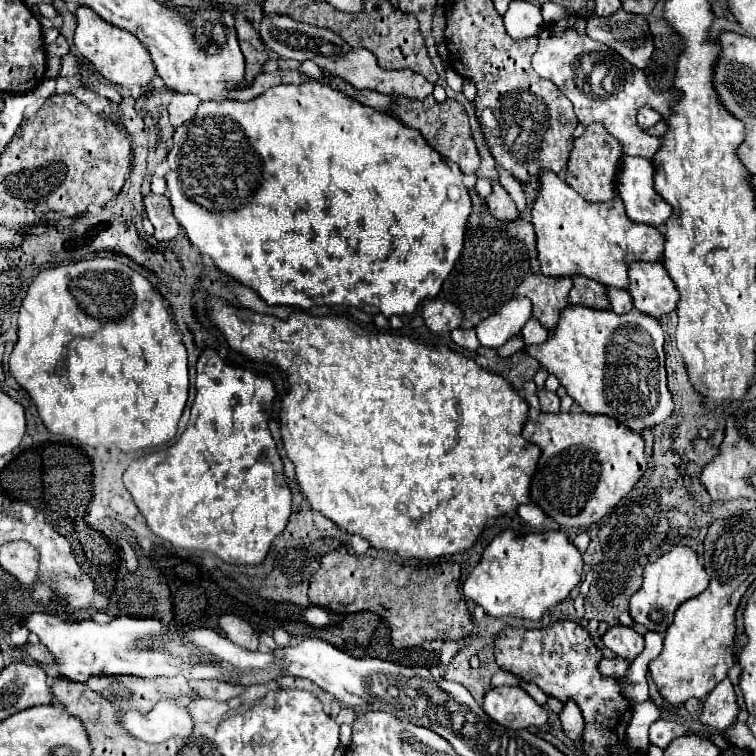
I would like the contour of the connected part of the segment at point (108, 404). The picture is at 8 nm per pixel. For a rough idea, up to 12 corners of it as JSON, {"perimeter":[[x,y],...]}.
{"perimeter":[[114,258],[30,284],[8,364],[52,434],[166,444],[168,302]]}

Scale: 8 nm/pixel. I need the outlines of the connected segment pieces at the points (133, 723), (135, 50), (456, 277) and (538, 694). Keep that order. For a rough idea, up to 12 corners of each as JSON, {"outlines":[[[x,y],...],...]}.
{"outlines":[[[174,700],[150,714],[122,712],[122,726],[144,742],[176,736],[176,714],[188,714]],[[78,6],[74,44],[124,88],[156,78],[136,36]],[[474,188],[442,296],[474,328],[528,296],[554,330],[572,280],[540,272],[530,222],[496,220]],[[520,682],[528,694],[542,706],[548,696],[532,682]]]}

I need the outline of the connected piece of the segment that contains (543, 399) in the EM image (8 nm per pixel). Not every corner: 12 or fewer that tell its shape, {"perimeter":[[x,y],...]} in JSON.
{"perimeter":[[544,388],[538,392],[542,412],[560,412],[556,392]]}

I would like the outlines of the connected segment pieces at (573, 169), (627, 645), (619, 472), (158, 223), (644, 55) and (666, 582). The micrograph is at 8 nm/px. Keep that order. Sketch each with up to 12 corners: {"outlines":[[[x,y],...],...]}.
{"outlines":[[[602,124],[574,140],[566,182],[588,202],[616,194],[622,146]],[[612,626],[604,634],[614,656],[634,660],[644,636],[630,626]],[[540,414],[532,502],[598,522],[646,470],[640,434],[608,416]],[[156,194],[144,196],[148,220],[158,240],[178,236],[178,222],[170,200]],[[592,14],[586,32],[636,68],[650,64],[654,38],[644,16]],[[676,546],[644,568],[630,616],[664,634],[708,574]]]}

